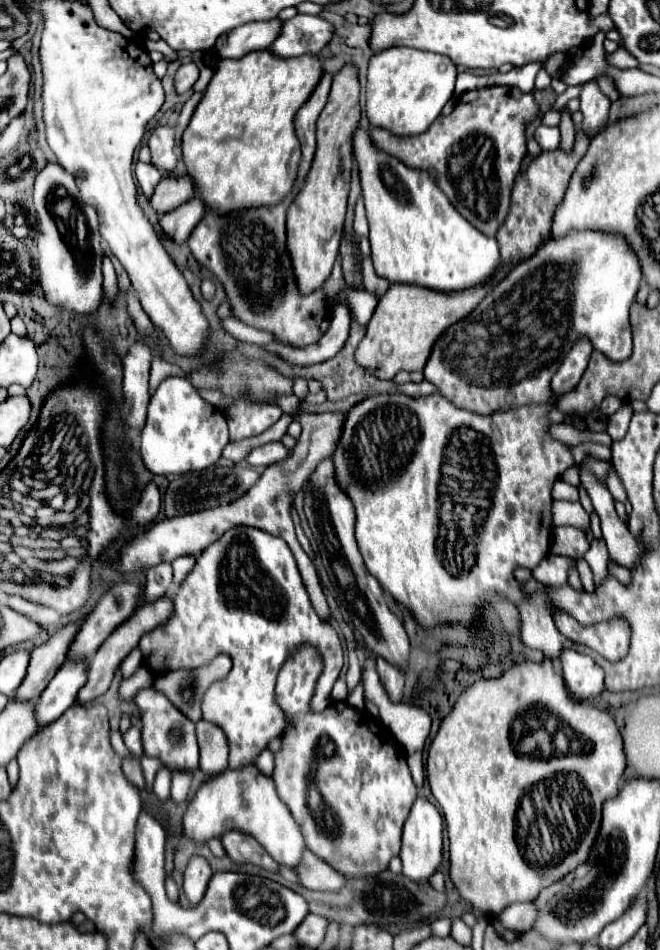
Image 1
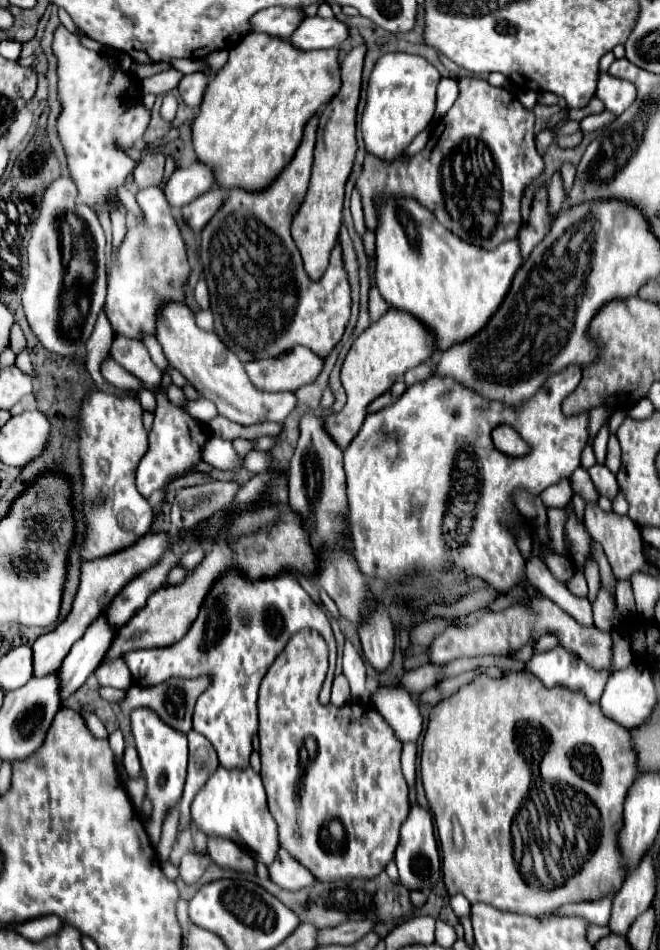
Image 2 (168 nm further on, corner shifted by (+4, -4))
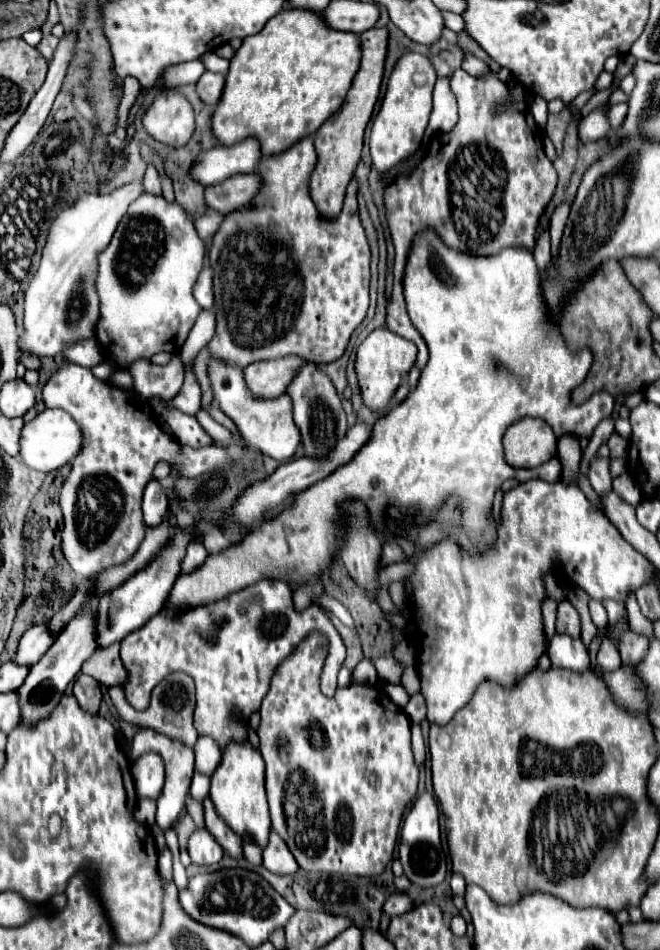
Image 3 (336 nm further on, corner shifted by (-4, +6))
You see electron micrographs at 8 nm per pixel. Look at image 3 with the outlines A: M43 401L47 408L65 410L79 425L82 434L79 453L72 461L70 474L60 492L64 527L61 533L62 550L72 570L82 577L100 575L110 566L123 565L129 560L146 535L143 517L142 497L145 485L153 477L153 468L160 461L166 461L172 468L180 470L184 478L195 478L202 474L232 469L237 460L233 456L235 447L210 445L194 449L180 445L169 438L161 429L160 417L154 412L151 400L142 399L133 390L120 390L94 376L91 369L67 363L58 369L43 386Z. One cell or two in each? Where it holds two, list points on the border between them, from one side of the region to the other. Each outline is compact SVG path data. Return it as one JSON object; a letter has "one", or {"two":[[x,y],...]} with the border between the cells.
{"A":"one"}

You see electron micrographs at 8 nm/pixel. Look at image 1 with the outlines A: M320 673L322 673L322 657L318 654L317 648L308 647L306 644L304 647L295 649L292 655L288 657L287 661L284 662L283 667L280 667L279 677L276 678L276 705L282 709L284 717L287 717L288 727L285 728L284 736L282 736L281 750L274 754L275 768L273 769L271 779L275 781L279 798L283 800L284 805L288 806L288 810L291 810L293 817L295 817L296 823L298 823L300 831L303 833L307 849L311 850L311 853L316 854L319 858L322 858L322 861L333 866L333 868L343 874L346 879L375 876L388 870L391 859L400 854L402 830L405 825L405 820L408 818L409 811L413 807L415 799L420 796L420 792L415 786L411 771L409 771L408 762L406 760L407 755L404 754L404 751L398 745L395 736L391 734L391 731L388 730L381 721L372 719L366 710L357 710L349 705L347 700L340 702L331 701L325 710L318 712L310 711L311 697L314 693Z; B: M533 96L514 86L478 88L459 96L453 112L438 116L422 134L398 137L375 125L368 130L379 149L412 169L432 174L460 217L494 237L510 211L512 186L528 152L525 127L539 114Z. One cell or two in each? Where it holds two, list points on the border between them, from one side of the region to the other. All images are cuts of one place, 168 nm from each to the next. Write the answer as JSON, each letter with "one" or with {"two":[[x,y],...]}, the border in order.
{"A":"one","B":"one"}

